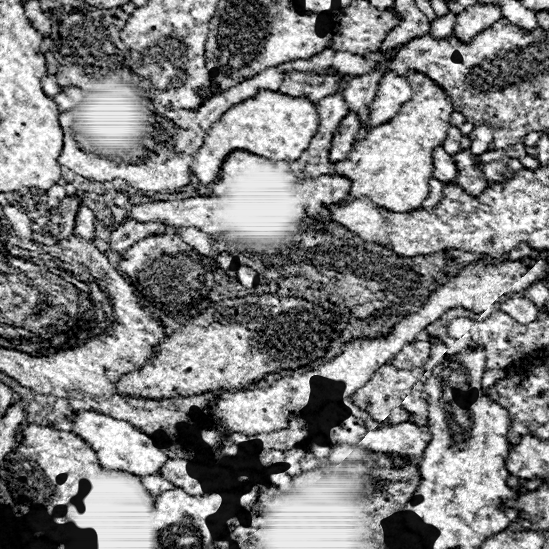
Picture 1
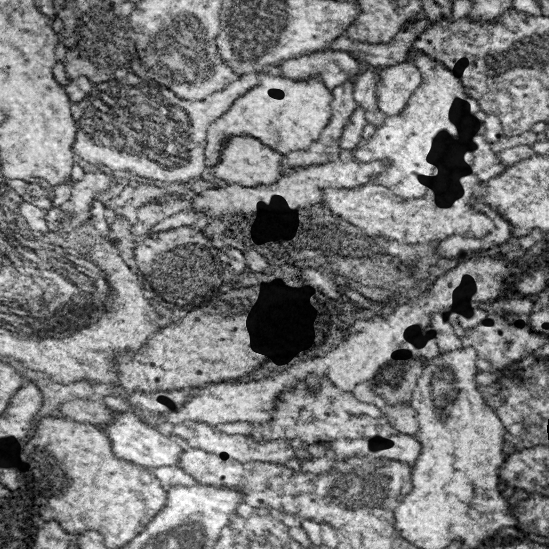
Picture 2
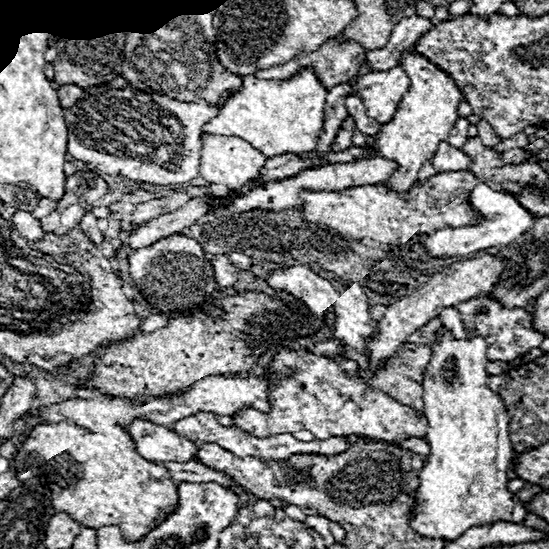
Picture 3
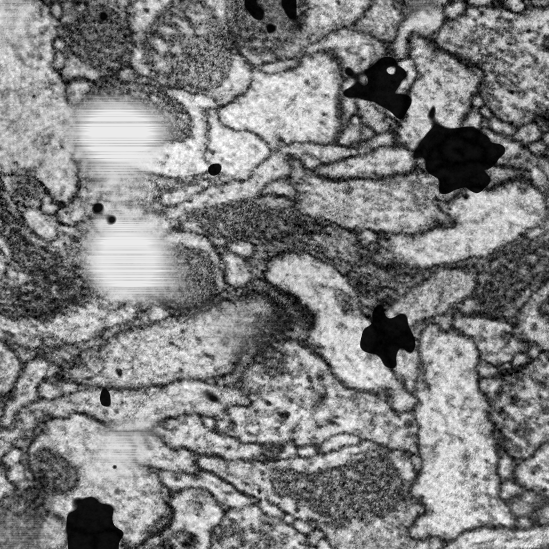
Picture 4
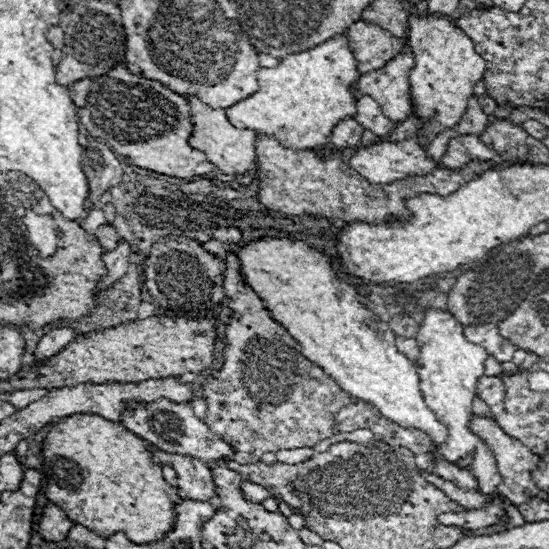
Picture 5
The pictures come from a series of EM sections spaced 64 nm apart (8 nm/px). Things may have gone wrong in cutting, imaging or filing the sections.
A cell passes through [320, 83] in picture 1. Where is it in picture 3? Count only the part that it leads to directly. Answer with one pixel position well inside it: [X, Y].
[337, 62]

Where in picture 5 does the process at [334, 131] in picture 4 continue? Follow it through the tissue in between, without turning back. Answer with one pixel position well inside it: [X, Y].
[298, 104]

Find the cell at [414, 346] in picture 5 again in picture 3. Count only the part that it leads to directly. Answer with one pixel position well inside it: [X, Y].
[404, 379]

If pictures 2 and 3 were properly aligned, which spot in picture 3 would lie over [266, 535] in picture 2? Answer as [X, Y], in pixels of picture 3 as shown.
[276, 529]

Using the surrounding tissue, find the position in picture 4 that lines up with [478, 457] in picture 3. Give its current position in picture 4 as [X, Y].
[468, 463]

